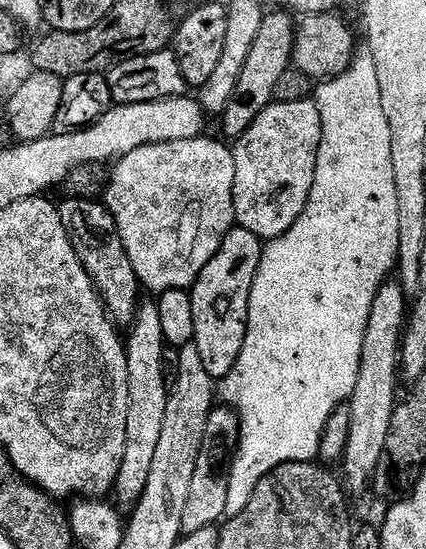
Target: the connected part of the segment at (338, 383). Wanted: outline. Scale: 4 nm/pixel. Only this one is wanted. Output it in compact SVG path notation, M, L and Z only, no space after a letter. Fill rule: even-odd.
M361 51L353 58L353 64L347 71L328 81L320 82L315 89L315 100L319 107L323 135L319 143L319 155L315 167L315 183L311 183L313 197L361 197L365 205L317 205L310 203L303 207L303 215L295 219L295 223L282 237L272 238L262 248L259 271L255 275L255 283L251 287L249 300L249 314L247 315L247 335L243 339L243 351L239 351L239 359L235 359L235 367L220 378L219 397L228 408L234 410L237 418L241 420L241 438L237 444L237 451L229 466L229 486L227 487L227 511L225 517L230 518L242 513L251 503L251 495L255 495L255 487L275 467L283 463L296 461L311 461L317 457L319 439L323 435L323 427L327 427L327 419L339 406L346 404L355 391L355 383L359 379L361 370L361 357L365 353L365 336L369 330L369 320L373 314L373 304L377 301L377 293L391 274L398 268L397 256L399 255L399 207L396 203L389 205L369 205L376 197L396 198L395 167L391 167L391 127L387 127L387 115L383 115L383 99L379 99L379 75L375 75L375 59L367 51Z

